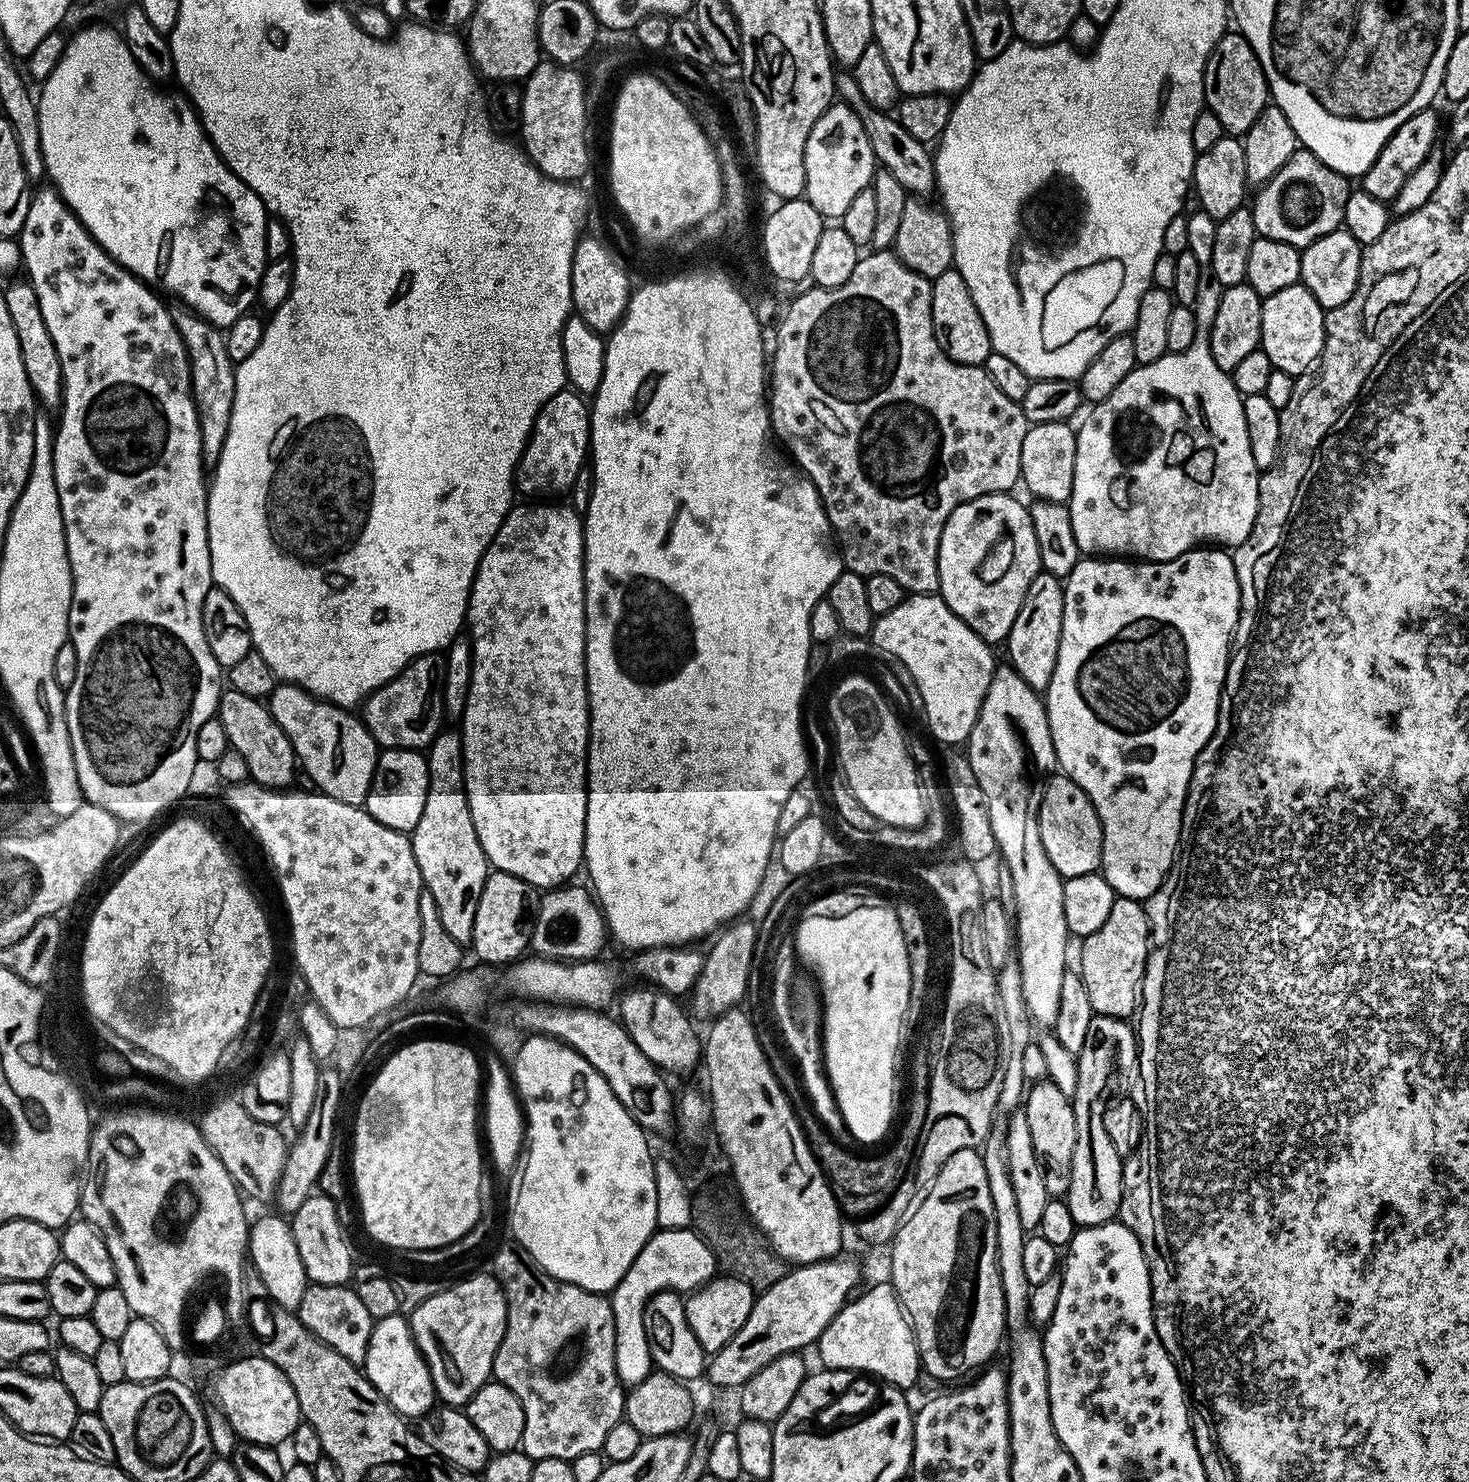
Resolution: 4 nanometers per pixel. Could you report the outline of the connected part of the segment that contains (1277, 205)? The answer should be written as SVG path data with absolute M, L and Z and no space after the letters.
M1297 150L1290 162L1264 184L1259 185L1256 201L1250 204L1257 236L1274 238L1298 249L1305 249L1318 238L1341 227L1350 191L1349 181L1326 166L1307 150Z

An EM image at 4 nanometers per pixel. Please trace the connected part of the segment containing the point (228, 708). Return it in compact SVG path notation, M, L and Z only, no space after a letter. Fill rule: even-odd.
M225 687L220 693L218 719L226 729L228 747L238 750L248 767L248 775L263 788L284 790L298 776L298 761L296 751L292 749L290 738L278 726L278 722L268 711L264 700L250 698L250 694L238 694L238 690Z

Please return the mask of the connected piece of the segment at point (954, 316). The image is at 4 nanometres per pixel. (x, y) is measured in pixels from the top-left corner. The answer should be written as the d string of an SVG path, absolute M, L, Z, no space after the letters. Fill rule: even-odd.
M955 267L948 268L946 274L938 274L938 278L932 281L932 325L938 346L942 346L954 362L982 366L994 351L986 322L982 322L982 314L978 314L978 306L974 306L970 286L966 286L966 278L962 278Z

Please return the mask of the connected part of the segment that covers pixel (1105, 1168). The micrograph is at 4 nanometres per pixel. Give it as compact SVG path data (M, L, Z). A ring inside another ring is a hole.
M1093 1015L1090 1022L1090 1030L1086 1030L1086 1042L1082 1042L1082 1050L1076 1055L1076 1066L1078 1076L1078 1086L1074 1090L1074 1094L1070 1097L1072 1101L1072 1109L1074 1110L1074 1122L1076 1123L1076 1141L1074 1142L1074 1160L1072 1169L1070 1170L1070 1186L1066 1193L1068 1201L1068 1209L1070 1210L1070 1218L1074 1218L1074 1222L1081 1228L1089 1228L1090 1226L1098 1226L1105 1224L1108 1220L1117 1219L1116 1211L1120 1208L1120 1199L1124 1196L1124 1164L1125 1161L1118 1154L1118 1150L1114 1150L1114 1142L1110 1142L1109 1136L1106 1135L1106 1126L1102 1126L1102 1114L1106 1107L1106 1099L1104 1100L1104 1092L1120 1092L1116 1094L1124 1094L1128 1087L1137 1083L1140 1074L1140 1057L1138 1055L1138 1041L1136 1038L1136 1029L1127 1019L1119 1020L1113 1016L1098 1016Z

